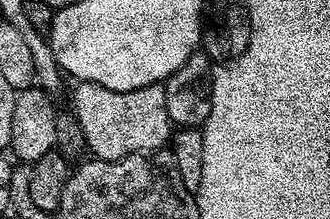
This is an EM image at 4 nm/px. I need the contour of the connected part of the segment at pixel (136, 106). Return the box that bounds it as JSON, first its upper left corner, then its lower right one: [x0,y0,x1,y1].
[73,83,171,159]

